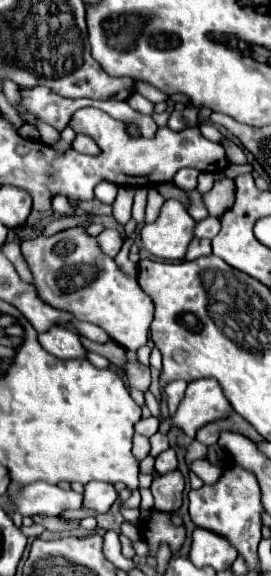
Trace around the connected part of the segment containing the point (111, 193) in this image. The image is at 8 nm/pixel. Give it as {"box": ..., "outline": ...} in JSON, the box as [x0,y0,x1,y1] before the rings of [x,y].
{"box":[94,182,118,204],"outline":[[[100,182],[96,188],[94,188],[94,194],[98,200],[102,200],[104,204],[112,204],[116,200],[116,194],[118,194],[118,186],[116,184],[110,184],[110,182]]]}

